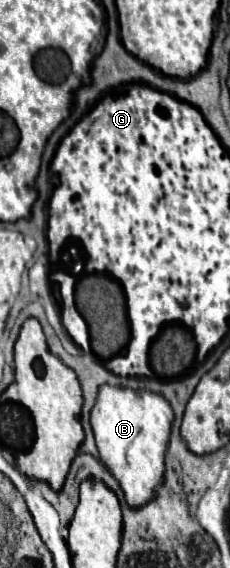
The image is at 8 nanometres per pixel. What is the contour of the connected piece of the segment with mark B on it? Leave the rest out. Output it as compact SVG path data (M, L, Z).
M102 385L98 389L96 403L90 411L96 447L100 451L100 461L120 483L130 507L142 507L148 503L148 499L152 499L156 489L162 485L164 455L168 449L172 419L174 413L170 403L158 393L112 385Z

